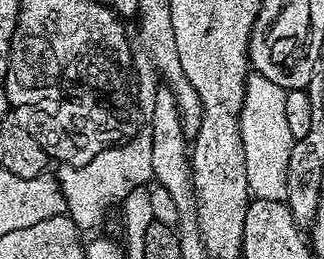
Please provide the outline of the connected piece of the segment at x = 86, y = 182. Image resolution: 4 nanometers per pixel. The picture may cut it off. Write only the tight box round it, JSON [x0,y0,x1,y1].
[55,133,151,232]

